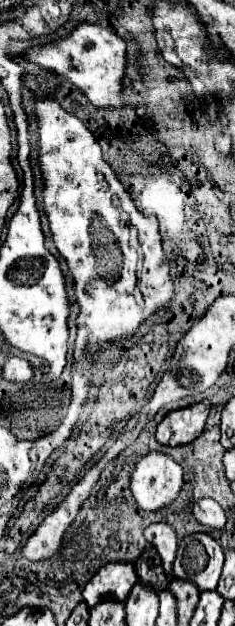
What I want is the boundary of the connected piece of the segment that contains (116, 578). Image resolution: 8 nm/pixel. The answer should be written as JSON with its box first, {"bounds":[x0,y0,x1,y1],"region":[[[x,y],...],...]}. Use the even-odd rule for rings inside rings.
{"bounds":[82,562,138,608],"region":[[[108,562],[84,584],[82,596],[90,608],[98,604],[98,600],[126,600],[136,582],[138,576],[132,562]]]}

